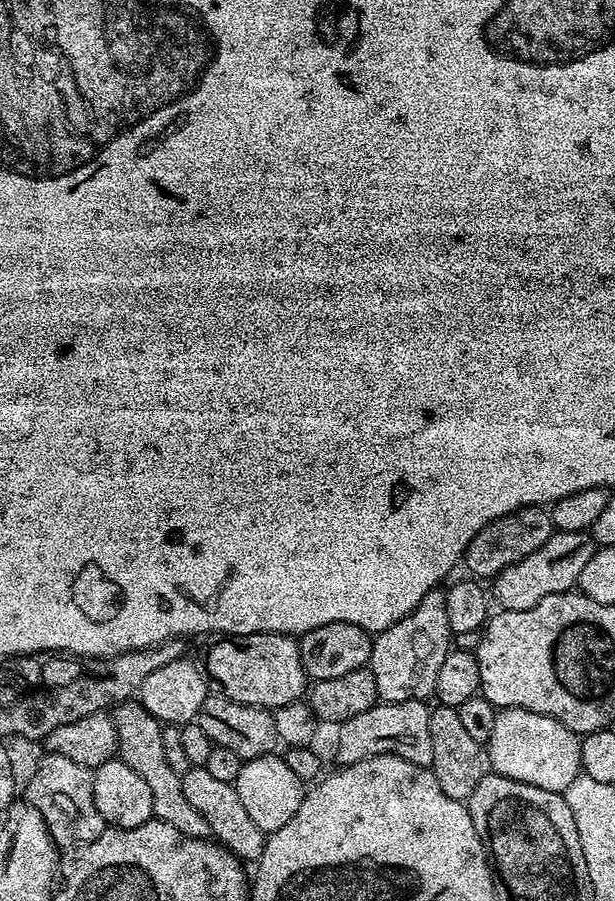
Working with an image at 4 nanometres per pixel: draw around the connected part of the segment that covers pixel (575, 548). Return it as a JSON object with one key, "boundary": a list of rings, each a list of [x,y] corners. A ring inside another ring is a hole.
{"boundary":[[[553,531],[552,537],[544,545],[538,546],[534,554],[522,558],[522,562],[514,562],[514,566],[508,566],[494,577],[495,603],[497,600],[499,607],[506,612],[530,610],[530,606],[538,606],[538,602],[542,602],[542,598],[550,598],[550,594],[573,591],[579,585],[582,569],[586,567],[586,562],[590,562],[590,558],[594,558],[597,547],[591,531]]]}

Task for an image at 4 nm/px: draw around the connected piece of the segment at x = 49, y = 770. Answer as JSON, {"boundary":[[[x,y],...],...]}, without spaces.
{"boundary":[[[44,754],[28,780],[26,800],[35,806],[38,814],[42,814],[57,849],[71,848],[73,844],[88,844],[105,830],[102,814],[98,814],[98,806],[94,806],[92,772],[78,766],[78,762],[70,762],[70,758]]]}

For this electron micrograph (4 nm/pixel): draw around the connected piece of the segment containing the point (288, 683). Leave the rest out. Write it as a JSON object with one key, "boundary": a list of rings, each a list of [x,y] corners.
{"boundary":[[[263,632],[213,640],[216,641],[208,648],[206,672],[213,681],[216,679],[220,683],[219,691],[229,700],[255,708],[275,710],[305,695],[310,681],[302,666],[300,642],[295,635]]]}

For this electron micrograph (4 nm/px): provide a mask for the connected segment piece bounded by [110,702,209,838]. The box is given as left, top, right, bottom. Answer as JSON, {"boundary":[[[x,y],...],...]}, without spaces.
{"boundary":[[[125,702],[115,705],[110,715],[116,727],[116,747],[119,759],[134,770],[150,786],[150,798],[154,798],[152,807],[153,817],[162,822],[170,822],[174,830],[182,830],[187,836],[209,835],[208,823],[190,802],[186,802],[186,793],[182,791],[181,773],[174,771],[169,760],[166,759],[166,750],[162,750],[162,734],[164,728],[160,721],[153,718],[139,702]]]}

